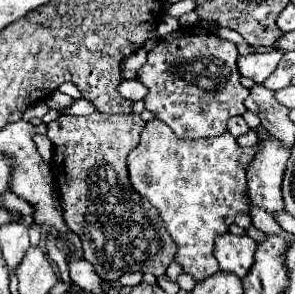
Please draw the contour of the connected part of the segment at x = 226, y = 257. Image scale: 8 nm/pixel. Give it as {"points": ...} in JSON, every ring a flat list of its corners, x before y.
{"points":[[225,233,215,239,215,259,221,271,231,271,237,277,245,277,253,265,253,253,257,243,249,235]]}

